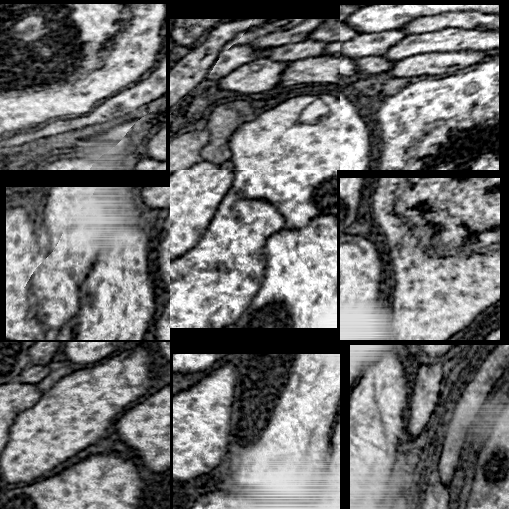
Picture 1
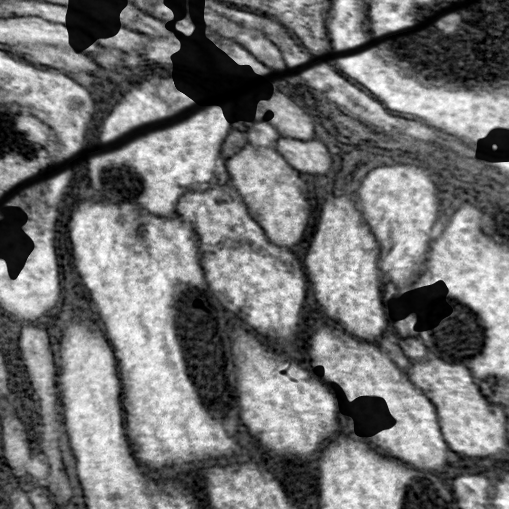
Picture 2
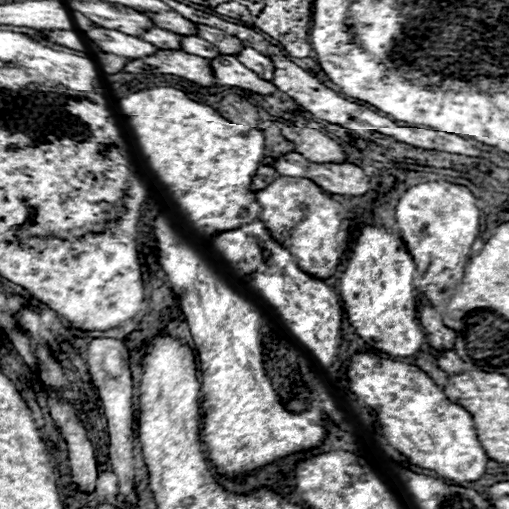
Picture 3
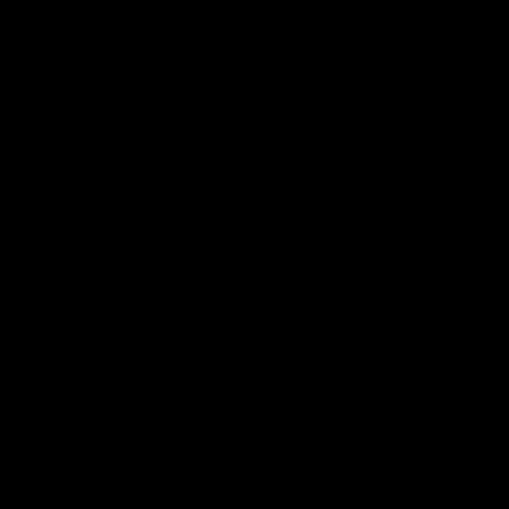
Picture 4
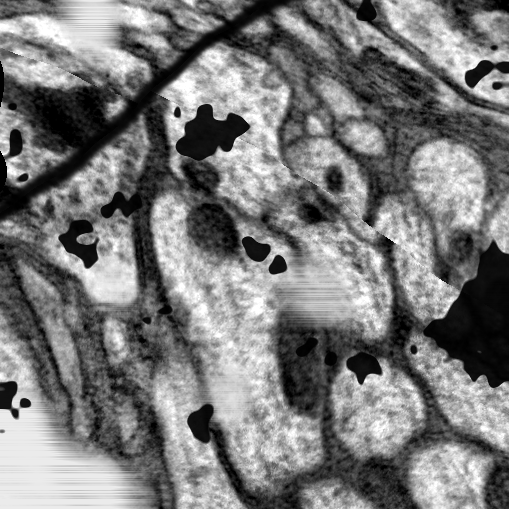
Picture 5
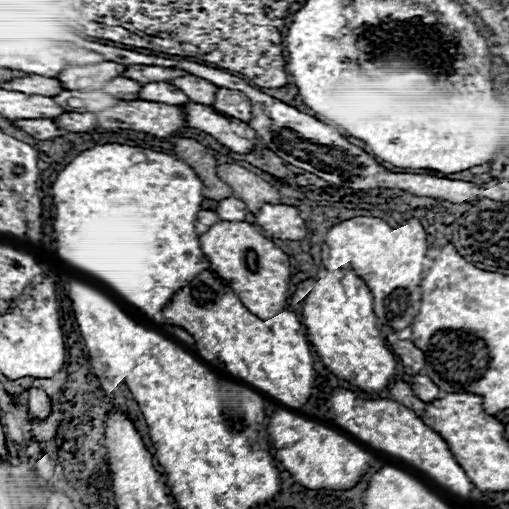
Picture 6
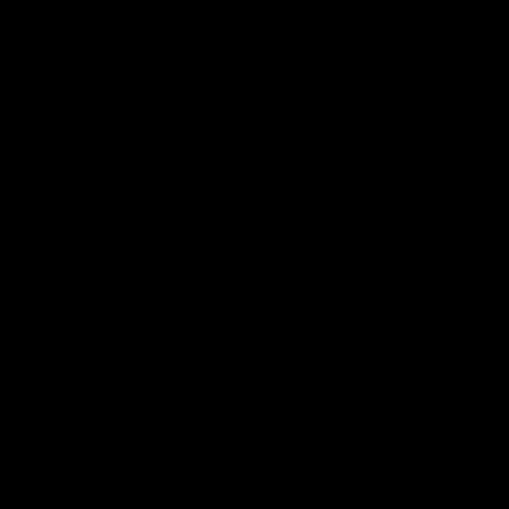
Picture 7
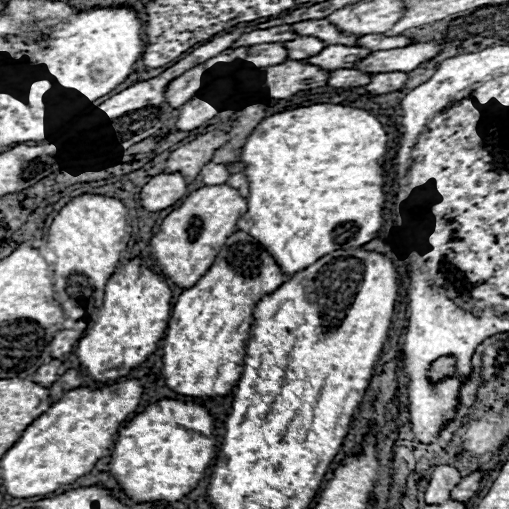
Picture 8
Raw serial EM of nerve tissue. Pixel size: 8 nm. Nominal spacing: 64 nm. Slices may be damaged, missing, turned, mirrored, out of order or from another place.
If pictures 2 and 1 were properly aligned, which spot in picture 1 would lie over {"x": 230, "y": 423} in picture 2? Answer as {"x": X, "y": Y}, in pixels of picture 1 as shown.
{"x": 234, "y": 460}

